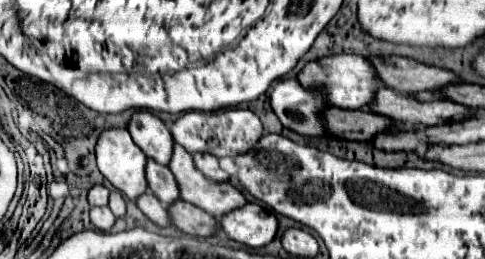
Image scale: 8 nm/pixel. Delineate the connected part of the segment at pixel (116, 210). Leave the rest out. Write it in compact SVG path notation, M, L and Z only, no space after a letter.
M118 191L110 193L110 203L108 203L108 207L112 209L112 213L114 213L116 217L126 215L126 201L124 201L124 197L122 197Z

